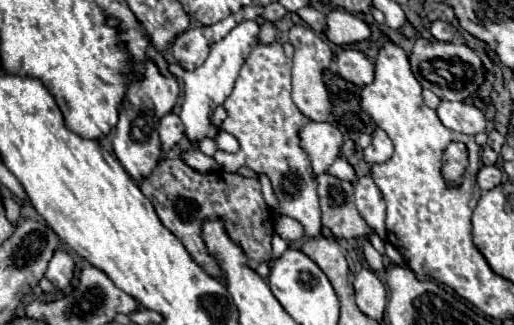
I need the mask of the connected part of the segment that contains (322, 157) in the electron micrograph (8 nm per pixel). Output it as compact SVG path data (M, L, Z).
M308 122L300 132L300 148L308 154L314 174L324 174L326 168L340 156L342 132L328 122Z

